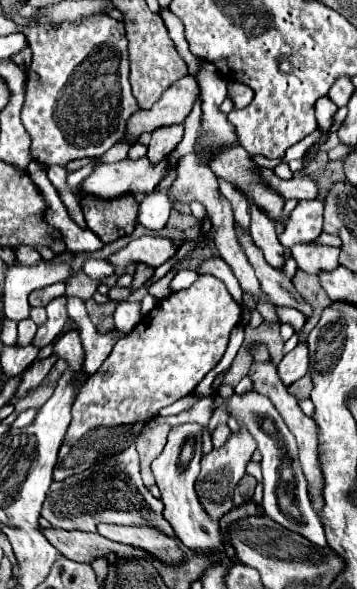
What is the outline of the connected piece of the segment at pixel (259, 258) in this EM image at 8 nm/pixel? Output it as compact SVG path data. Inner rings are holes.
M235 222L235 234L237 234L237 242L241 244L241 250L245 252L249 264L253 266L253 270L261 282L263 296L275 306L293 306L293 308L301 310L305 316L309 316L311 306L301 300L301 296L295 292L295 288L291 284L291 276L297 270L295 260L289 258L286 260L283 270L275 270L267 264L267 260L263 258L263 252L255 246L251 234L247 230L243 230L237 222Z

